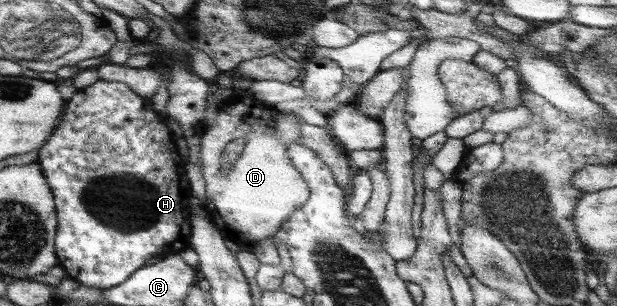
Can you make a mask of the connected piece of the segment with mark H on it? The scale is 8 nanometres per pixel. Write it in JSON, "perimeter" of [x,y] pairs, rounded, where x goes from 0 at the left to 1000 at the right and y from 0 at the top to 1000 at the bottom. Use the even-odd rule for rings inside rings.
{"perimeter":[[[156,268],[149,281],[133,288],[130,301],[123,301],[110,340],[104,379],[99,386],[97,405],[75,458],[75,474],[62,490],[60,533],[65,539],[71,582],[78,608],[84,618],[88,667],[94,699],[94,745],[91,755],[91,830],[94,869],[107,886],[107,899],[122,918],[123,931],[143,935],[143,941],[156,941],[162,948],[178,944],[185,935],[193,935],[198,922],[204,922],[216,889],[211,882],[224,882],[230,876],[230,856],[220,863],[220,850],[207,850],[207,817],[214,817],[214,837],[263,837],[266,830],[292,827],[301,810],[310,810],[310,703],[306,683],[306,647],[311,641],[310,608],[301,575],[301,523],[292,510],[285,461],[288,451],[276,428],[274,412],[267,402],[269,382],[259,379],[245,343],[238,317],[229,317],[220,307],[209,281],[191,268]],[[188,778],[198,797],[182,797],[178,784]]]}

